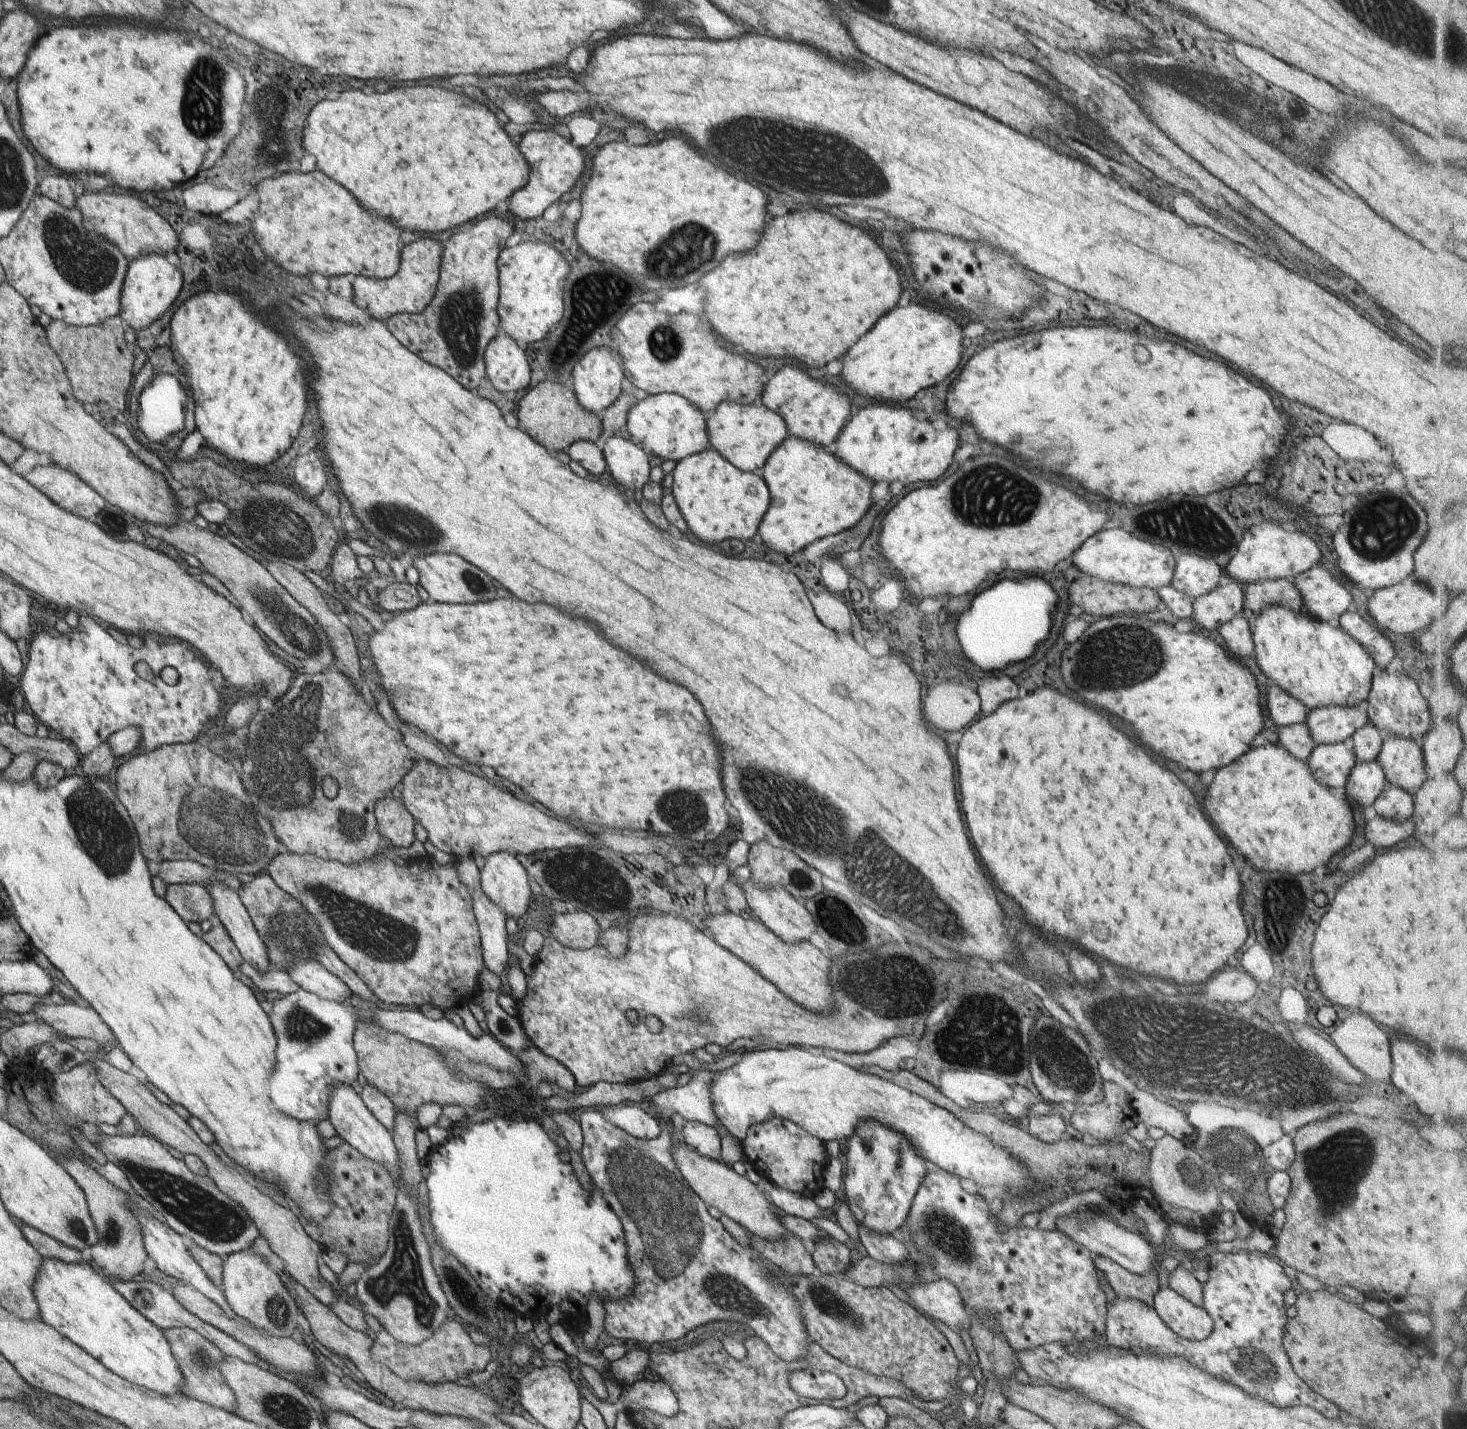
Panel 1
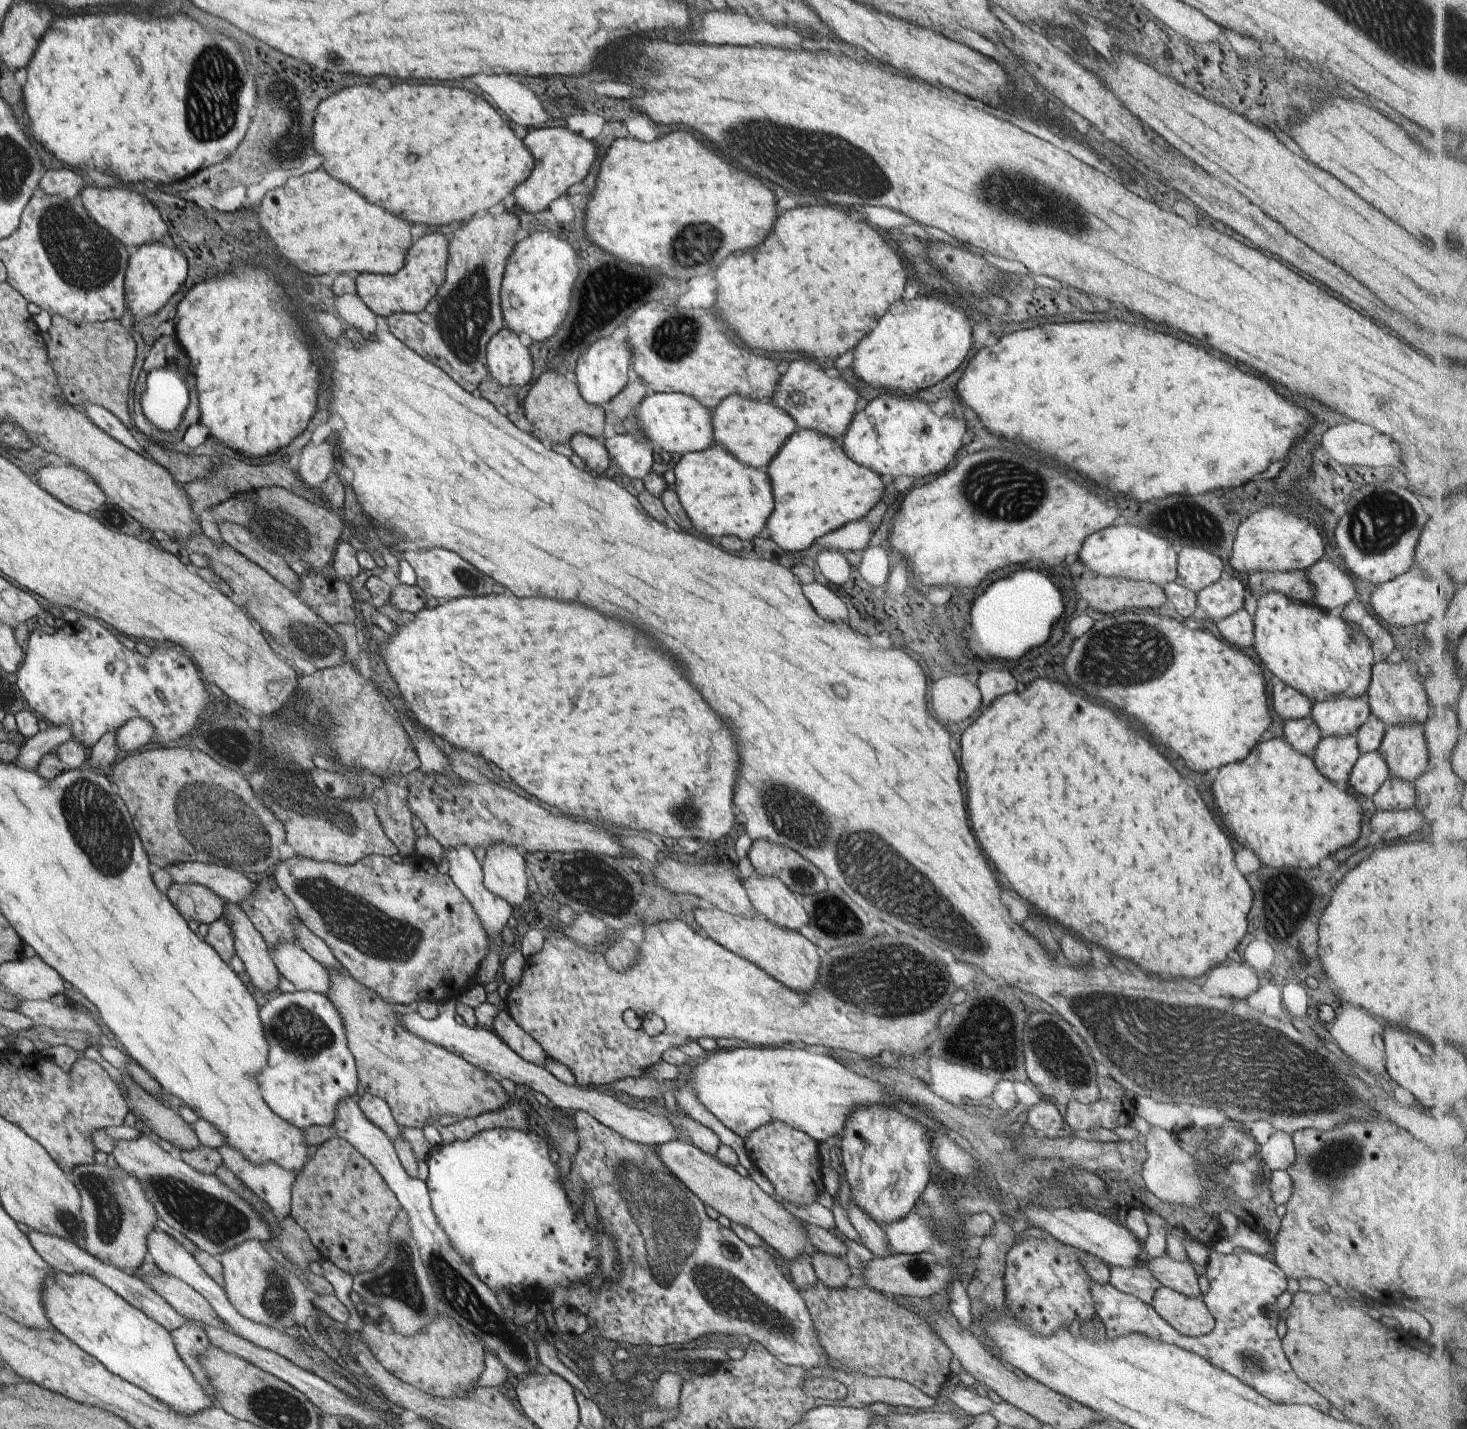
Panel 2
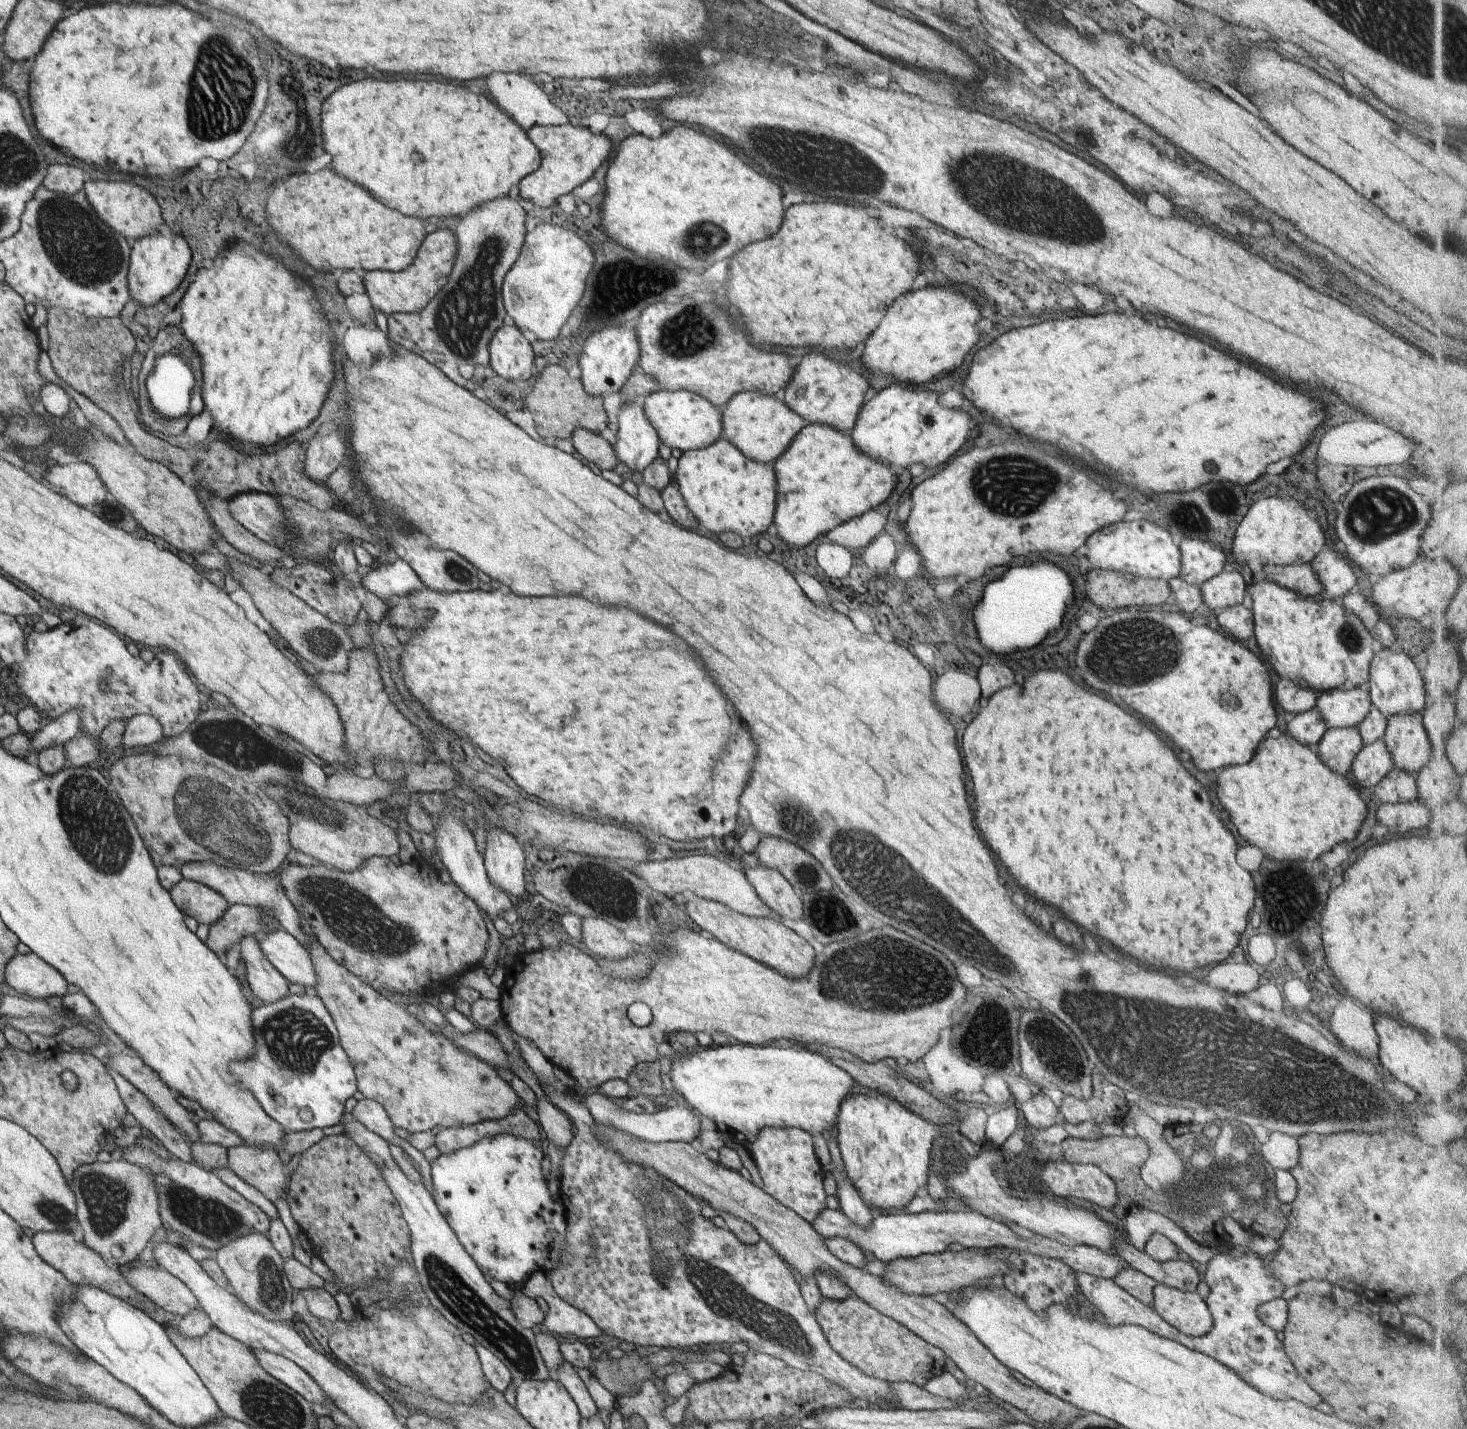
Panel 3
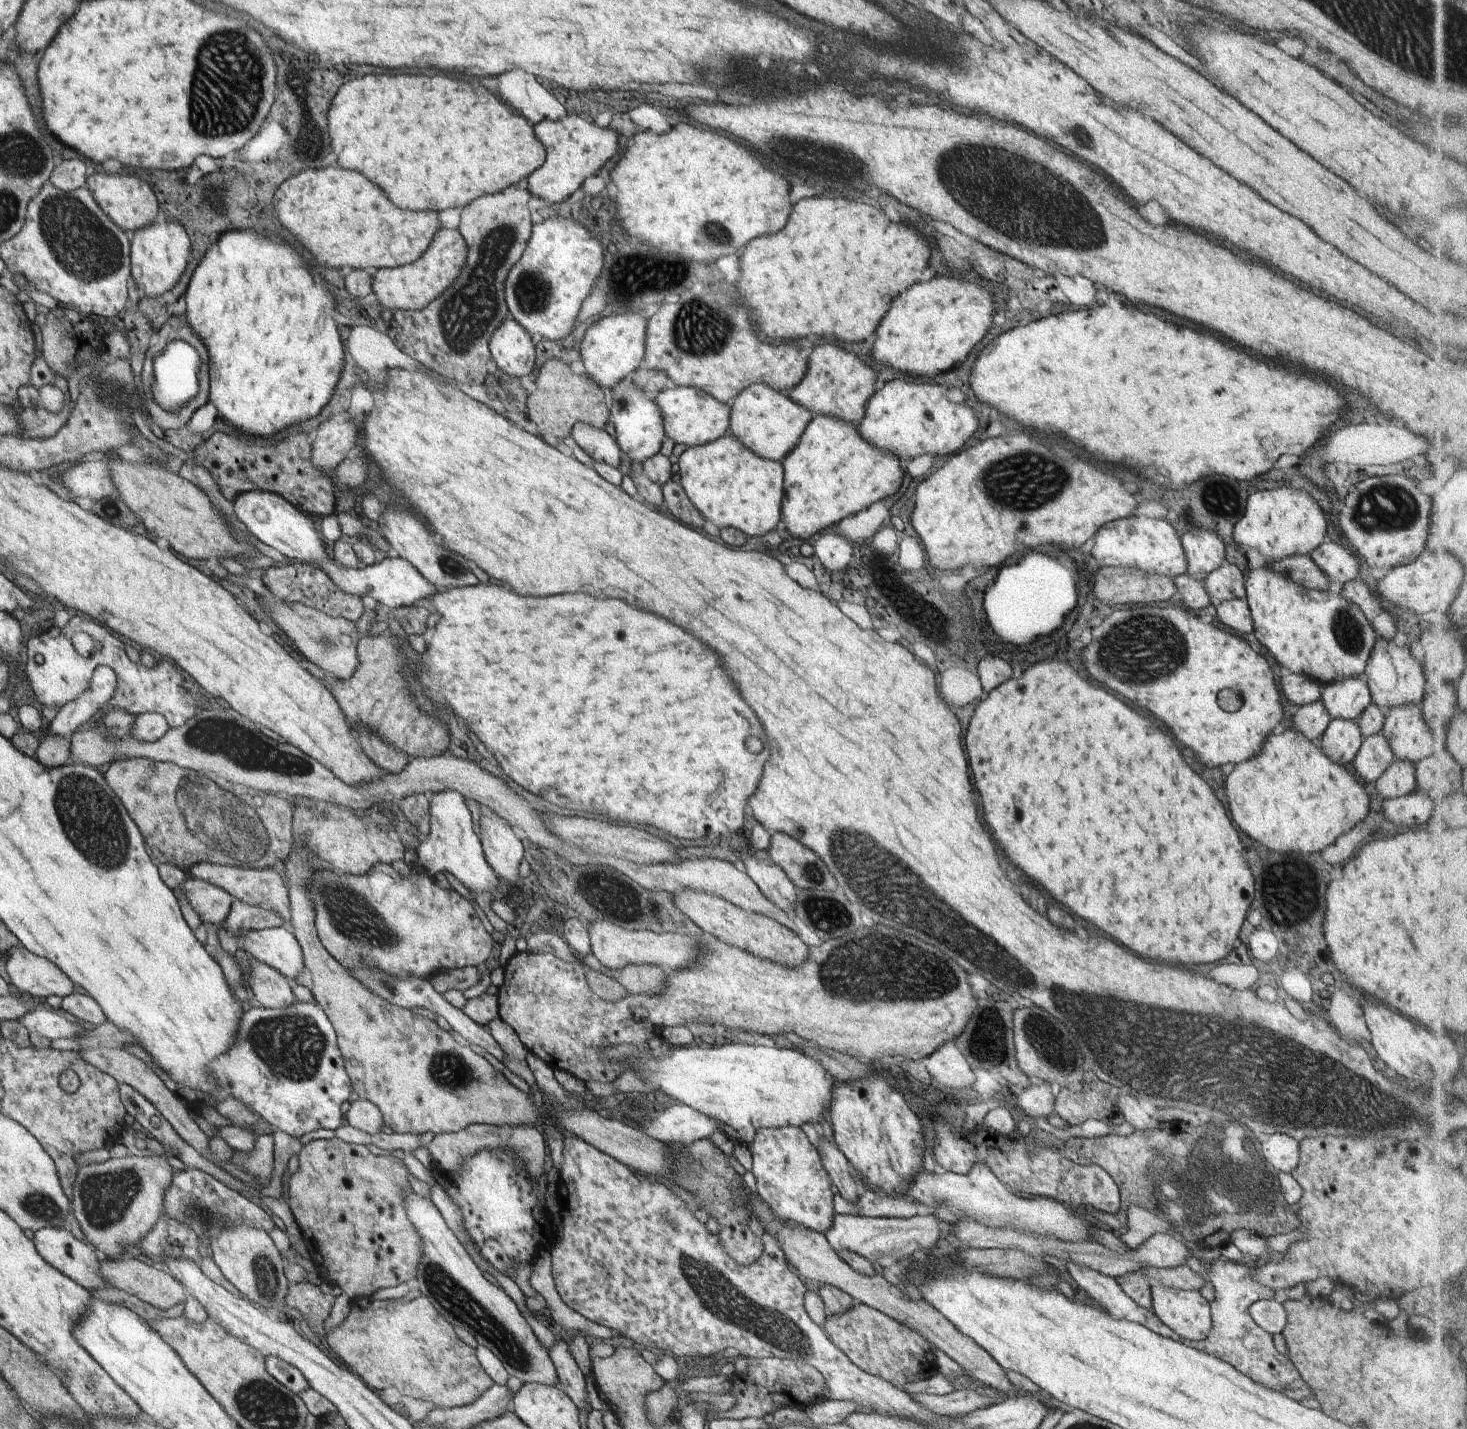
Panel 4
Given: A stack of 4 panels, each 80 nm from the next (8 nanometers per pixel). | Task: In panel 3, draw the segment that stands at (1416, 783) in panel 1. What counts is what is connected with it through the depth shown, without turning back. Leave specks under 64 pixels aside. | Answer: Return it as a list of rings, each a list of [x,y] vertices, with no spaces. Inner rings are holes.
[[[1420,713],[1388,718],[1383,740],[1394,767],[1412,774],[1418,773],[1433,754],[1440,753],[1430,742]]]

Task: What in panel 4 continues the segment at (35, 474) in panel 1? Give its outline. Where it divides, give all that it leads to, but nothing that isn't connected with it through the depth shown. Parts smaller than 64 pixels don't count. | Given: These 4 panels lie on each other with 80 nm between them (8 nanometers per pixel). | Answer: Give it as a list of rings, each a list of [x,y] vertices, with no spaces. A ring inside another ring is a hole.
[[[109,460],[82,462],[62,472],[62,484],[74,498],[106,501],[106,496],[117,494],[113,467]]]

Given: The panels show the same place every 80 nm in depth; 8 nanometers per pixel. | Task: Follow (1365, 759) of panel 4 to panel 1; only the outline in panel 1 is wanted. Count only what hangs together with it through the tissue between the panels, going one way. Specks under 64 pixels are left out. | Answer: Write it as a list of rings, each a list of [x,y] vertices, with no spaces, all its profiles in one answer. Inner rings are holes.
[[[1377,760],[1370,762],[1357,762],[1350,771],[1341,793],[1346,800],[1352,800],[1360,806],[1372,806],[1374,801],[1382,794],[1387,778]]]

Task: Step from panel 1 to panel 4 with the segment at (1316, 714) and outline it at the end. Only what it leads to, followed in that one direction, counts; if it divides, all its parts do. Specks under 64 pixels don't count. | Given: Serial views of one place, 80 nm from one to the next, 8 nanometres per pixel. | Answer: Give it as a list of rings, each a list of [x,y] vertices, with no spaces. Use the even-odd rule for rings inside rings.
[[[1350,676],[1323,685],[1321,702],[1326,706],[1331,719],[1357,720],[1370,706],[1371,690],[1364,677]]]

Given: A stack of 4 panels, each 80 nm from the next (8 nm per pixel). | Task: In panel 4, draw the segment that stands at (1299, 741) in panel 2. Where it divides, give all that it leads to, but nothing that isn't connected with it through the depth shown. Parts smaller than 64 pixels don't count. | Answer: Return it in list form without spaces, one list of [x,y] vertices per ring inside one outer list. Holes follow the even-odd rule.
[[[1320,699],[1311,704],[1302,704],[1292,718],[1296,732],[1304,734],[1308,740],[1314,742],[1320,741],[1331,720],[1326,706],[1322,704]]]

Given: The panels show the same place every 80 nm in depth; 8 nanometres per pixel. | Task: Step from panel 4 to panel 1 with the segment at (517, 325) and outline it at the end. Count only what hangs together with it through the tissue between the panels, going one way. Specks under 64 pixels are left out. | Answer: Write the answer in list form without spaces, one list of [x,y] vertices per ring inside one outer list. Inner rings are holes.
[[[500,331],[488,345],[486,361],[488,380],[498,392],[522,392],[528,388],[532,372],[526,354],[511,335]]]

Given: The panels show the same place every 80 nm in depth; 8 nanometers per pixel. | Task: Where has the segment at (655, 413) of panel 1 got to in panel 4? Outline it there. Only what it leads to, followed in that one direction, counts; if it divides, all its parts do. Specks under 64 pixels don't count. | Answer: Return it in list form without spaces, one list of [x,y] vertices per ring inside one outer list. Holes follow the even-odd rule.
[[[694,386],[668,388],[664,392],[660,391],[654,402],[656,406],[660,406],[666,437],[668,436],[675,444],[684,444],[687,447],[702,446],[729,433],[730,412],[732,412],[730,404],[720,402],[718,398],[703,392],[700,388]]]

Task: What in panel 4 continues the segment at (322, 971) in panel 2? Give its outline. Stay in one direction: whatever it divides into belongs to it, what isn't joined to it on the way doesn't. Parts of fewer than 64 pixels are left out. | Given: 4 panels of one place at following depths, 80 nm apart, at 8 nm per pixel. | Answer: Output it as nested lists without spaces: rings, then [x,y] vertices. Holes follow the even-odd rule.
[[[287,927],[241,929],[235,937],[251,958],[268,964],[291,982],[302,976],[306,966],[303,950]]]

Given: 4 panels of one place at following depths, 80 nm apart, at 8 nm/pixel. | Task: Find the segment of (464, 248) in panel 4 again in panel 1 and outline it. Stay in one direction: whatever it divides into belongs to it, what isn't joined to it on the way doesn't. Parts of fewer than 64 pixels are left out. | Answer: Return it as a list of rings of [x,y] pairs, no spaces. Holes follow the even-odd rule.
[[[414,240],[402,249],[402,264],[399,272],[387,279],[373,279],[356,275],[351,277],[353,286],[352,300],[371,318],[385,321],[398,313],[422,313],[435,298],[438,274],[440,274],[440,246],[434,240]]]

